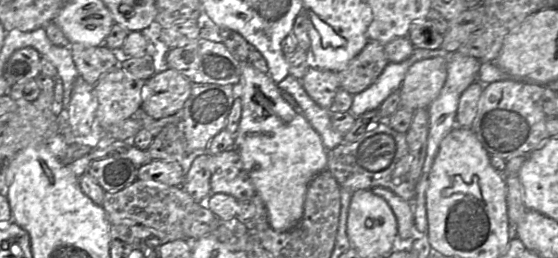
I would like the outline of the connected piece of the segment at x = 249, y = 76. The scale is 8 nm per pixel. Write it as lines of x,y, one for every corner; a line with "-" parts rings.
242,61
238,96
242,101
242,115
235,134
235,148
258,195
265,203
272,228
278,232
293,229
302,219
307,188
311,180
327,170
327,153
320,135
299,111
295,111
281,96
278,85
268,74
255,69
248,61

